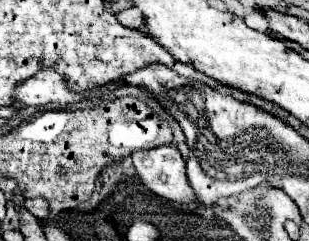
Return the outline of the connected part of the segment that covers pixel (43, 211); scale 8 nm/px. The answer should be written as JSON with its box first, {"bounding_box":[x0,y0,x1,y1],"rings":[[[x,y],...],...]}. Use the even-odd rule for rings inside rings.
{"bounding_box":[25,197,49,219],"rings":[[[35,197],[35,199],[25,199],[25,209],[35,215],[37,219],[45,219],[49,215],[49,203],[43,197]]]}

